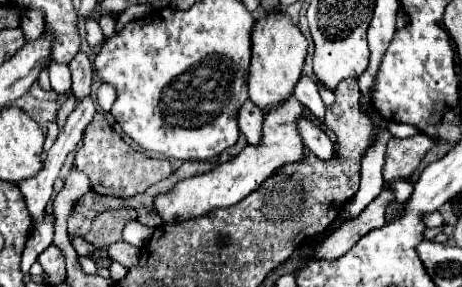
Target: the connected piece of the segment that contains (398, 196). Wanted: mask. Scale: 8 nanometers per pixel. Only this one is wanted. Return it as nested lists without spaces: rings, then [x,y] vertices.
[[[409,181],[393,182],[388,184],[393,190],[395,201],[400,204],[405,204],[413,192],[413,185]]]

